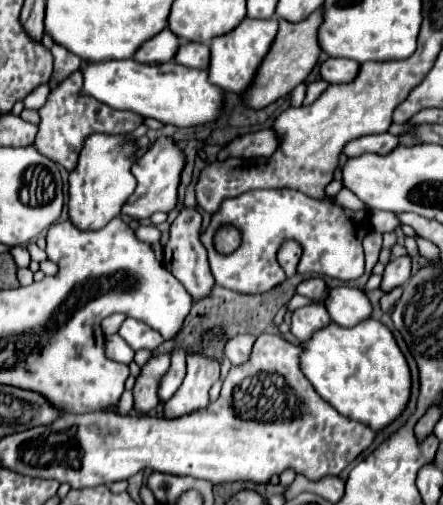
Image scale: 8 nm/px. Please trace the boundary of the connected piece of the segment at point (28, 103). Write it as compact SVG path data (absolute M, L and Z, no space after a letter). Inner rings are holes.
M43 84L43 86L35 88L35 90L23 100L23 106L25 106L25 108L31 108L31 110L39 110L39 108L45 104L47 96L49 96L49 86Z

